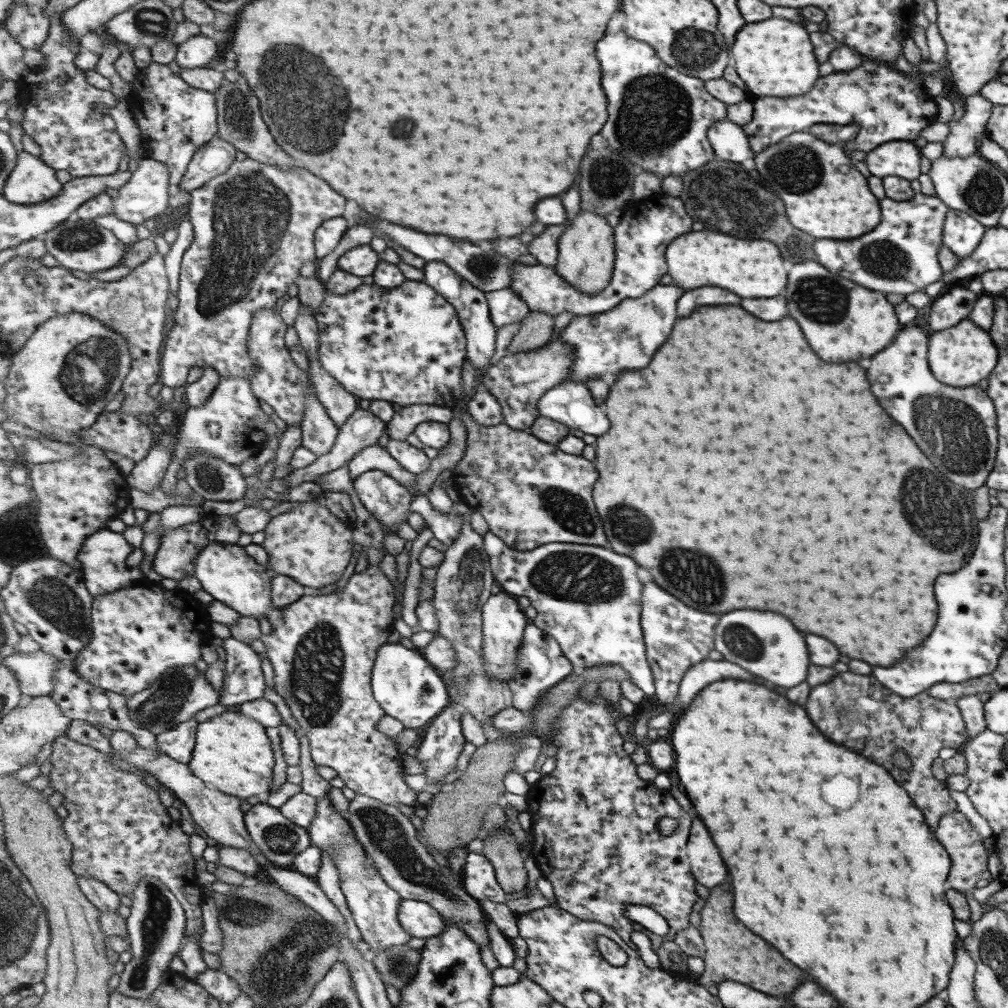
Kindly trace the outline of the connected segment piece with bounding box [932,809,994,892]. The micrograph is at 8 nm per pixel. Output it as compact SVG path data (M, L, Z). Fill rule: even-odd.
M957 811L945 813L932 831L935 838L943 845L948 857L950 858L950 867L946 876L947 887L956 891L965 892L976 886L977 880L985 879L988 882L993 881L987 870L987 852L983 847L981 836L971 827L967 818Z

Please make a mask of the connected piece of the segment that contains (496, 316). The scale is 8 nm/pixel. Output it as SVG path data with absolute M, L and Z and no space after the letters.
M512 288L496 290L487 294L488 304L492 312L492 321L500 329L502 326L518 323L530 314L522 295Z

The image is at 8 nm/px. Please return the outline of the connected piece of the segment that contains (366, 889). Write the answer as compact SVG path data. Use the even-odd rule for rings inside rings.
M331 799L318 800L317 816L307 829L312 844L321 848L327 856L333 857L337 863L349 910L353 914L356 927L359 928L358 935L370 946L371 954L407 944L413 935L405 931L399 919L401 900L404 899L385 882L375 864L369 861L369 856L358 842L352 825L343 813L334 808Z

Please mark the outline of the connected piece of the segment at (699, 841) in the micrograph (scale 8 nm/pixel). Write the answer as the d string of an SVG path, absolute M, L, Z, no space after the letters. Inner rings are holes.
M693 817L693 838L689 840L688 857L692 873L707 889L723 884L729 876L729 870L715 846L707 826L703 820Z

